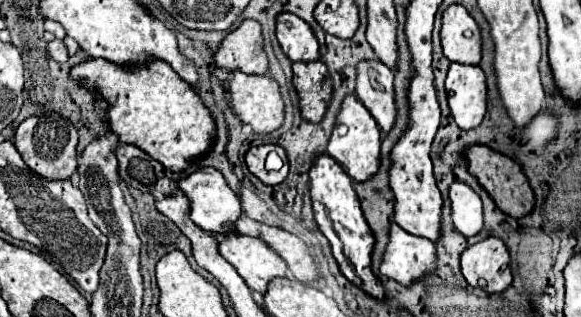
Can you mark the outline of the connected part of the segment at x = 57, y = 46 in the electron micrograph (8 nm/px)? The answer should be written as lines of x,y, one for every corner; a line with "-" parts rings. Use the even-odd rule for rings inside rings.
54,38
50,44
48,44
48,54
56,60
56,62
66,62
68,60
68,50
64,46
62,40

